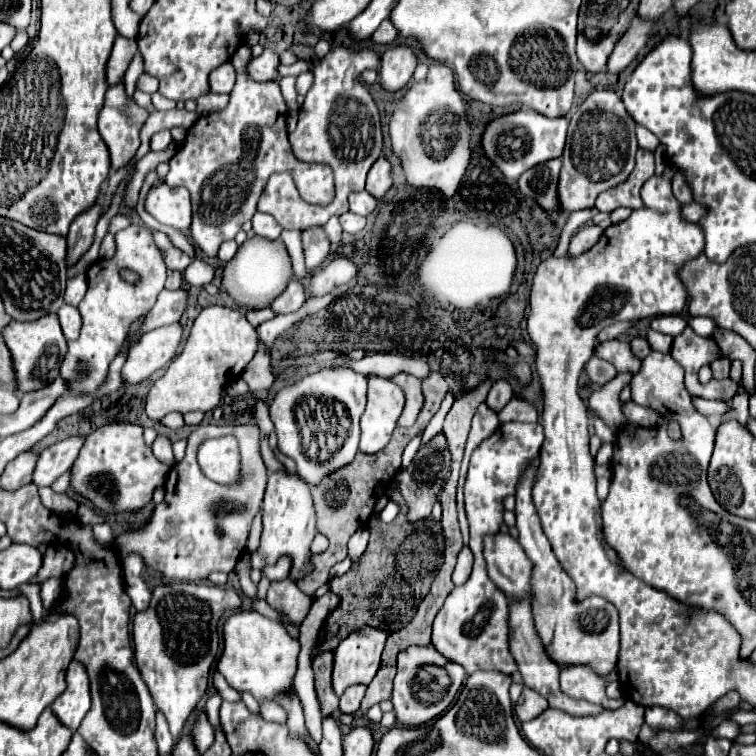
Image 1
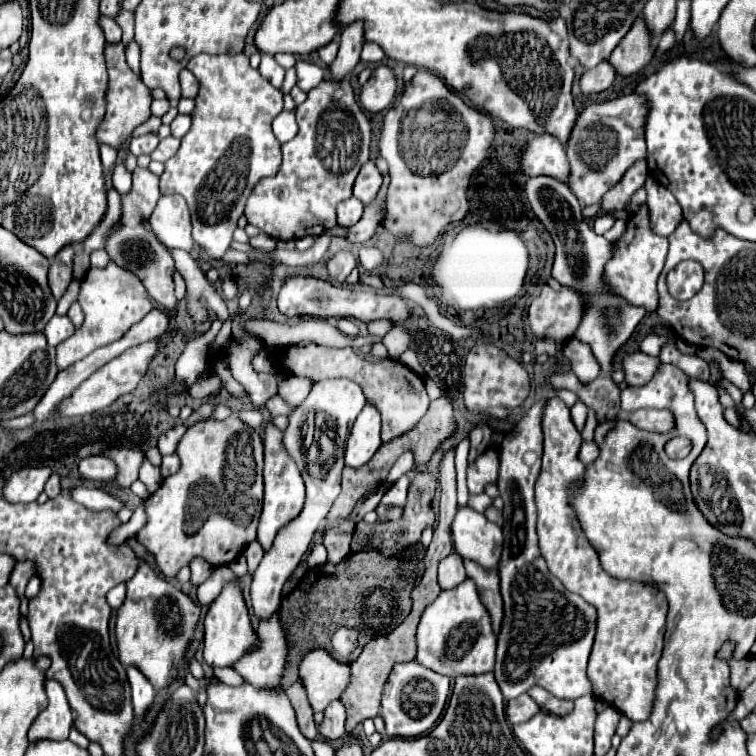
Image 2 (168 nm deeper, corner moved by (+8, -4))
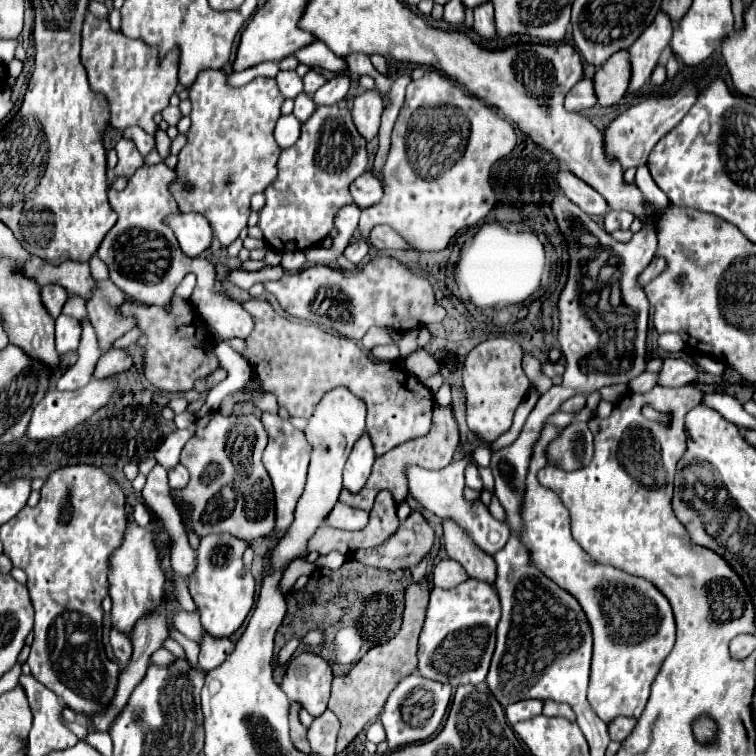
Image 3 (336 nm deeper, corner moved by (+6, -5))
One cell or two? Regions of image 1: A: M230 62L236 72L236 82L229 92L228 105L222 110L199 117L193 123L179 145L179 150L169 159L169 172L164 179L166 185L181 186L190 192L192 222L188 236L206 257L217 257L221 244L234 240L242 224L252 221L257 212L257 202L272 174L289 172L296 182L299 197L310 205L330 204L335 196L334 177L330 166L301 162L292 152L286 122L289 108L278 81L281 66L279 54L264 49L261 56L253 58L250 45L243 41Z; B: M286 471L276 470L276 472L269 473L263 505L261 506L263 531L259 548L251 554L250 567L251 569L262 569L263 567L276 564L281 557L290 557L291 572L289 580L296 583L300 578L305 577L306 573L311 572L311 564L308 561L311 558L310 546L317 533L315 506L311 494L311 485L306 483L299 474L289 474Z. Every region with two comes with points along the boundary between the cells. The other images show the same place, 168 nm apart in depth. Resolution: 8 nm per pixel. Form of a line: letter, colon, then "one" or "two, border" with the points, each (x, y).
A: two, border (251, 56), (246, 66), (246, 72), (254, 80), (277, 80)
B: one

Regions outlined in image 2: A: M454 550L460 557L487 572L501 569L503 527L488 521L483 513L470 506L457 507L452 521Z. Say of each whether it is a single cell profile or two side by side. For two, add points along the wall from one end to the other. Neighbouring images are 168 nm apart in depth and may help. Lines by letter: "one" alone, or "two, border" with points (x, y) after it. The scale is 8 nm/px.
A: one

